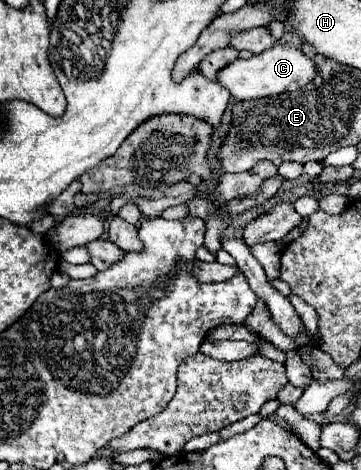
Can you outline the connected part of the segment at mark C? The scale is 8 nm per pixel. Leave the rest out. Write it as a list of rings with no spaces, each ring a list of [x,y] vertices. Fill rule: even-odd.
[[[277,44],[275,48],[255,54],[247,60],[239,58],[231,62],[229,66],[221,68],[217,72],[217,82],[231,92],[235,100],[257,100],[257,98],[267,98],[291,90],[299,90],[307,82],[311,82],[311,76],[315,76],[317,68],[315,62],[309,60],[305,54],[301,54],[297,48],[289,44]]]

